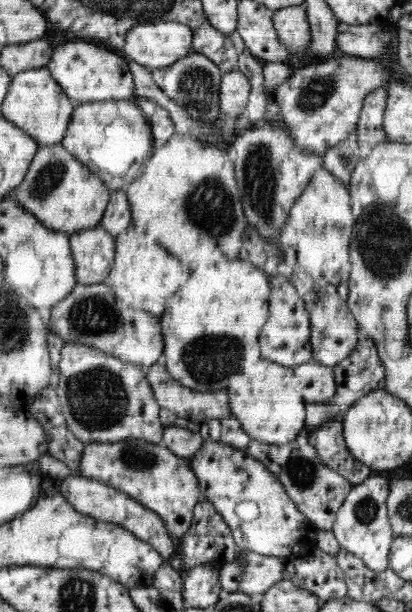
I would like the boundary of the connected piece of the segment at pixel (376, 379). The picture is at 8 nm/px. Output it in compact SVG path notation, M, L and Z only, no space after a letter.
M361 336L356 342L356 349L350 353L350 357L333 367L336 384L335 396L326 404L305 405L305 429L310 436L318 431L324 423L330 421L330 417L343 417L351 405L374 390L382 390L385 387L385 367L380 362L375 343L370 338Z

